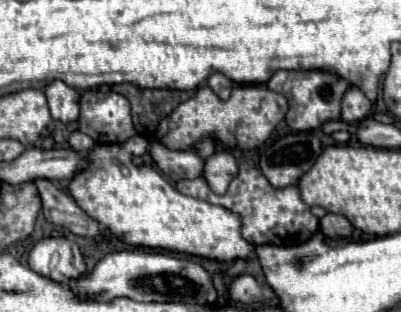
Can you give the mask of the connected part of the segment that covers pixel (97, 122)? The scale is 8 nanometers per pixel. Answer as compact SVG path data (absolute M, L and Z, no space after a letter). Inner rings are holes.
M97 89L85 91L81 95L79 131L91 135L99 143L125 143L135 137L129 101L113 91L99 93L97 101Z

